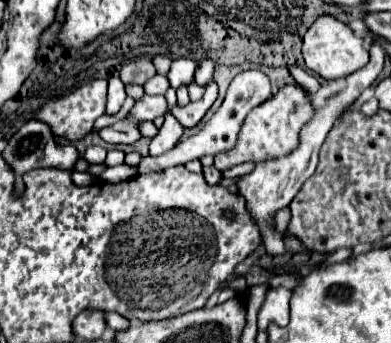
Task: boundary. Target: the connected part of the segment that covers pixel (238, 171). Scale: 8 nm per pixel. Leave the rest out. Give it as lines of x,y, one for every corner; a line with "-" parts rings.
248,162
222,171
222,175
224,178
229,179
239,178
241,176
249,174
254,169
254,167
254,163

